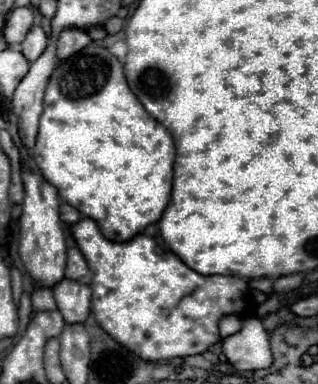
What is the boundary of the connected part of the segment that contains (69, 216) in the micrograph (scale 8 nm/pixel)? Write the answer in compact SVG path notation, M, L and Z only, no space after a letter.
M62 203L62 205L60 205L60 219L62 219L64 223L72 225L72 223L80 221L80 213L78 213L78 209L74 209L72 205L68 205L68 203Z

